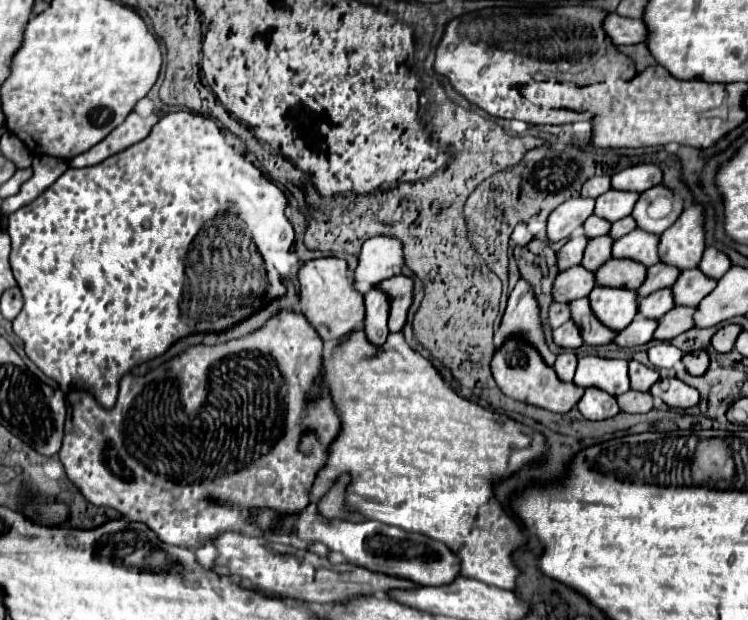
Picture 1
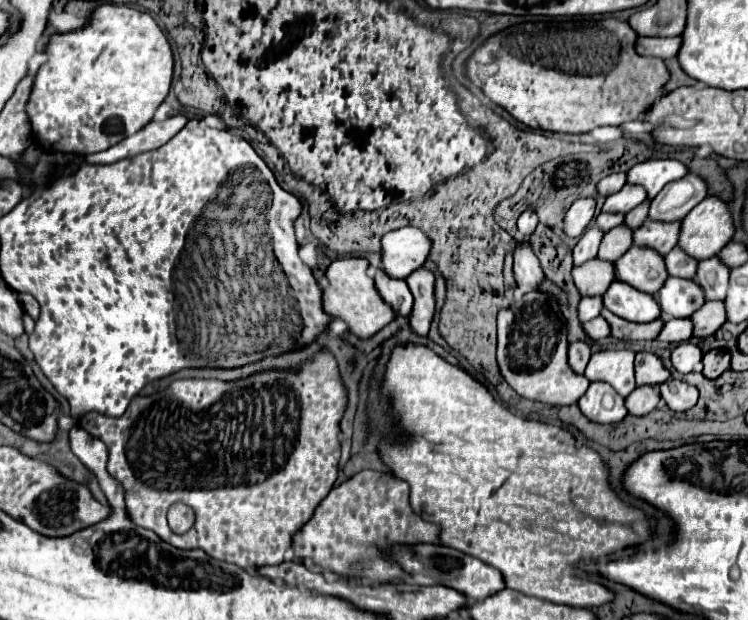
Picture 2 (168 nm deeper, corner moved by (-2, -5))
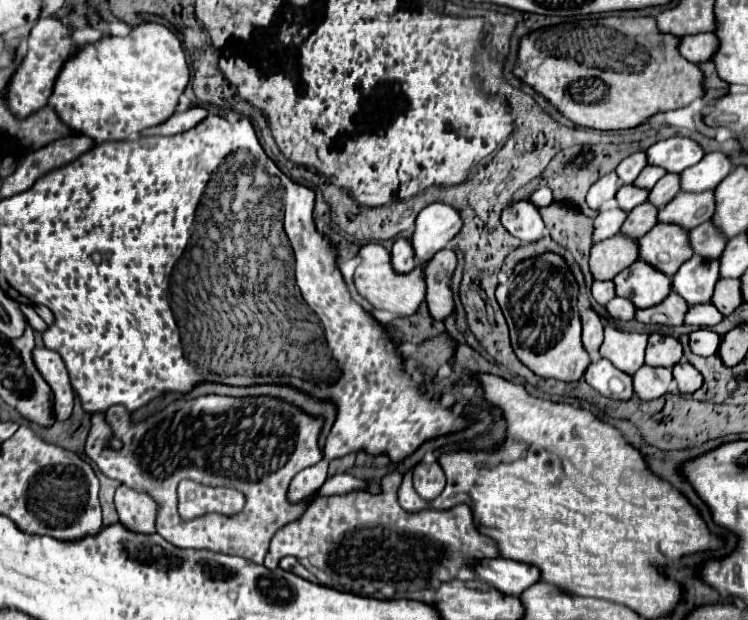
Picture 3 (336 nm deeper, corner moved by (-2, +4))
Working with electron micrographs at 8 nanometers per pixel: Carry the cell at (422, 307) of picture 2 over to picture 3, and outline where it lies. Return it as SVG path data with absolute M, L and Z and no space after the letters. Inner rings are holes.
M444 248L426 262L426 302L432 318L444 320L454 312L454 298L450 290L452 274L458 266L458 256L452 248Z

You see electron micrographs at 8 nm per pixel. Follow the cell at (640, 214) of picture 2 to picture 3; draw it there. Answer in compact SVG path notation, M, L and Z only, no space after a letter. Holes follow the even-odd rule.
M666 174L656 186L650 190L648 202L654 202L658 208L666 206L680 192L680 174Z

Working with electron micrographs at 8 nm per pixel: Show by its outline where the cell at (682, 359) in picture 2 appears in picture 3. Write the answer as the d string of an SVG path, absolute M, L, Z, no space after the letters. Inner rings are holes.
M702 328L702 330L696 330L690 334L690 348L694 350L694 354L712 356L718 352L720 340L722 340L720 334L712 332L710 328Z

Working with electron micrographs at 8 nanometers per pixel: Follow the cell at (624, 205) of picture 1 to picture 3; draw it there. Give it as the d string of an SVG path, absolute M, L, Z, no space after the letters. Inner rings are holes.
M646 166L646 170L642 170L642 174L638 176L638 180L636 180L634 184L636 184L636 186L642 186L642 188L652 188L664 174L666 174L664 168Z

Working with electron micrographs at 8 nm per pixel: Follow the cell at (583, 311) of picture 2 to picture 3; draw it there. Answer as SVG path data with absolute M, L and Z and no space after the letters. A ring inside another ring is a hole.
M608 280L608 282L594 282L592 284L592 296L598 304L606 306L614 296L616 296L616 288L614 288L614 282Z

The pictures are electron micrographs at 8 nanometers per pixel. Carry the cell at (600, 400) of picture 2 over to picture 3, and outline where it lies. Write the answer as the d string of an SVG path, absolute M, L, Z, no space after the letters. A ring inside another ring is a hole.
M598 358L586 368L586 382L608 398L626 400L632 396L632 376L618 370L610 360Z

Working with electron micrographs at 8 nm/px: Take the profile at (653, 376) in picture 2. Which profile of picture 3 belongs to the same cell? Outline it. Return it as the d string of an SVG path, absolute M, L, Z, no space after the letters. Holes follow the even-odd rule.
M650 334L648 348L646 348L646 364L648 366L666 366L672 368L682 358L682 344L674 336L664 334Z

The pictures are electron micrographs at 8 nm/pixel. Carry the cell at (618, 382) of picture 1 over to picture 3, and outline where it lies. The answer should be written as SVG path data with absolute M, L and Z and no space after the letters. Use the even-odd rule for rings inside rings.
M606 326L606 338L600 348L600 354L614 362L622 372L634 374L644 364L644 350L648 344L648 334L644 332L626 332L614 326Z

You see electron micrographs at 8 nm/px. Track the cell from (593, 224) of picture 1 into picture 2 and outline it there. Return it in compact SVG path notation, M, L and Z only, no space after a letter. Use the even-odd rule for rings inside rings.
M600 213L600 215L596 217L594 225L600 227L600 229L606 233L606 231L618 227L618 225L622 223L622 219L624 219L624 215L606 215L606 213Z

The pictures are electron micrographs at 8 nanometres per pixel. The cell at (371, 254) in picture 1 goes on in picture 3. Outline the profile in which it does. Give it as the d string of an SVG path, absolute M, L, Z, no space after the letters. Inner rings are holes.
M444 202L428 204L416 218L416 230L412 234L412 246L418 262L432 260L432 256L446 248L446 244L462 230L460 212Z

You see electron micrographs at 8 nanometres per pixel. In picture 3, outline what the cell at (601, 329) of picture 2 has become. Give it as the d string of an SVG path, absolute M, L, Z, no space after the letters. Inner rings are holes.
M614 298L606 308L608 308L610 316L616 320L634 320L636 310L638 310L634 306L634 302L630 302L628 298Z

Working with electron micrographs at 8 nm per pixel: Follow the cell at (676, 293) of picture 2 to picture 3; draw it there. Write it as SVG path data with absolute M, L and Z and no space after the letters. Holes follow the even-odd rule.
M696 254L690 258L690 262L684 262L680 266L678 274L672 278L672 290L682 294L682 298L686 298L690 304L710 302L718 278L720 260L706 260Z

